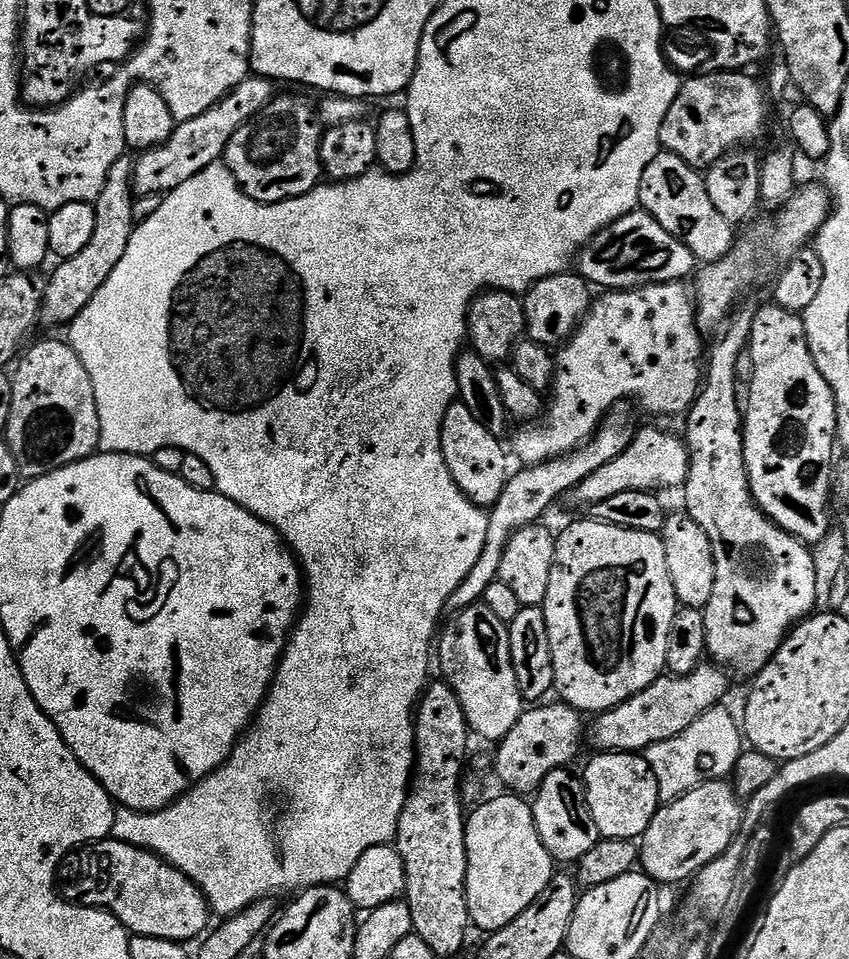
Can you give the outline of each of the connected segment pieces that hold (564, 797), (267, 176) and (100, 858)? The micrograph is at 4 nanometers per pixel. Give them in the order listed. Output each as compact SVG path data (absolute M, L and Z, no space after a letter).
M568 770L550 773L536 789L531 805L542 846L546 846L553 861L575 865L589 850L594 850L602 837L588 809L581 777L570 773Z
M284 96L273 99L256 117L243 124L230 138L227 148L223 149L222 160L228 165L230 174L240 183L240 189L259 204L277 204L283 200L293 200L322 180L320 166L320 137L322 124L317 113L306 108L300 101Z
M109 838L99 842L93 842L83 849L84 856L80 856L77 860L68 858L61 863L58 869L58 892L63 899L78 904L82 908L102 908L106 912L111 912L113 916L123 922L124 927L128 929L132 936L149 936L150 938L162 938L163 940L174 940L177 942L189 942L196 936L196 892L198 886L185 872L180 872L174 867L160 859L155 852L148 851L147 848L135 848L133 844L127 844L115 838Z

